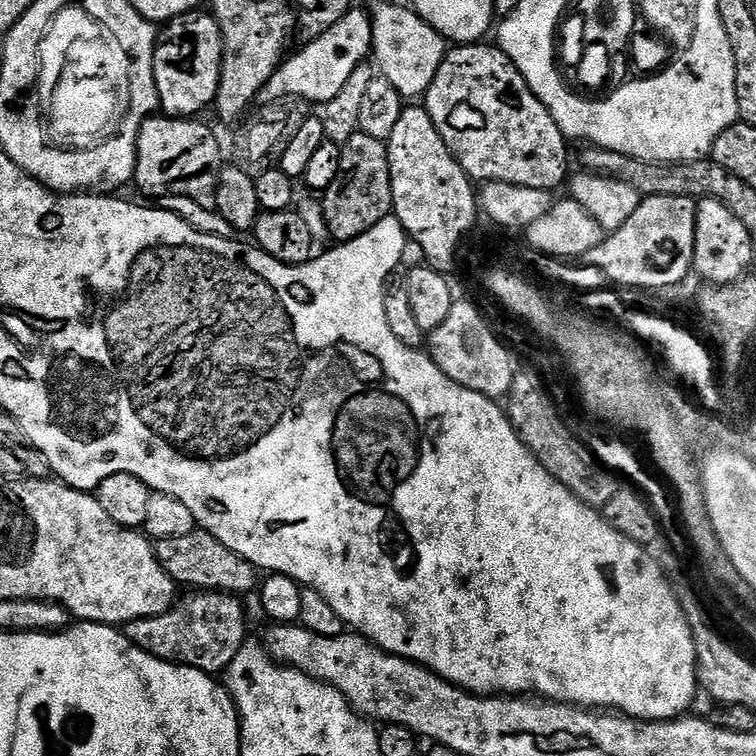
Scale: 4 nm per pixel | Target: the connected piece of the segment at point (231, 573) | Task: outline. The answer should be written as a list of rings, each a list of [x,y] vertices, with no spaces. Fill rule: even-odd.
[[[197,530],[190,534],[182,534],[182,538],[162,538],[155,541],[156,557],[170,574],[170,578],[178,586],[185,584],[188,590],[215,590],[228,592],[231,596],[247,597],[247,592],[255,593],[258,588],[258,569],[246,558],[234,554],[218,538],[206,531]],[[257,576],[257,580],[256,580]]]

